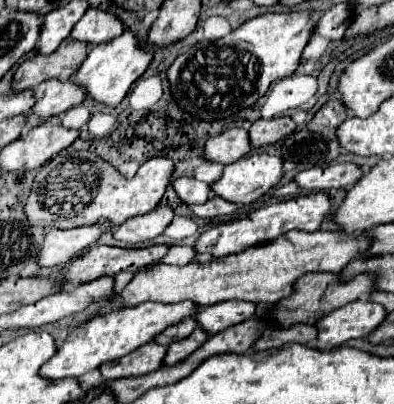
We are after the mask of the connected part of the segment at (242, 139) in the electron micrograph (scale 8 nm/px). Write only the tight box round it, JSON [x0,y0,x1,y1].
[206,128,252,164]

